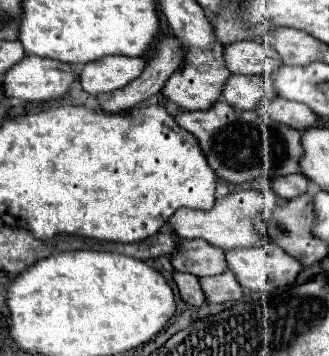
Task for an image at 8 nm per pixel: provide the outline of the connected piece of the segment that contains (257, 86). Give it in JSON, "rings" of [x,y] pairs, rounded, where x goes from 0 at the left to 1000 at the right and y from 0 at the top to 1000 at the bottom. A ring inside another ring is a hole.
{"rings":[[[696,213],[672,275],[720,309],[775,309],[799,281],[836,275],[824,236],[799,213]]]}

